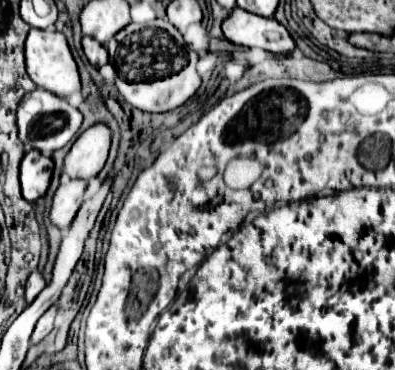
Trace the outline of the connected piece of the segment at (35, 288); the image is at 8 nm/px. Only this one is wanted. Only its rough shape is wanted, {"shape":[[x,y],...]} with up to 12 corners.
{"shape":[[38,270],[26,284],[26,302],[30,304],[48,280]]}

